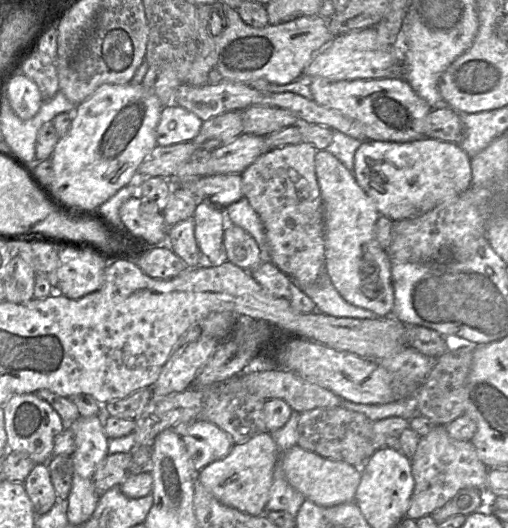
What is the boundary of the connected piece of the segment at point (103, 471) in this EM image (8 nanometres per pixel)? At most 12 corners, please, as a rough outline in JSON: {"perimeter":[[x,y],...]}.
{"perimeter":[[132,452],[108,455],[92,482],[100,496],[136,470]]}

